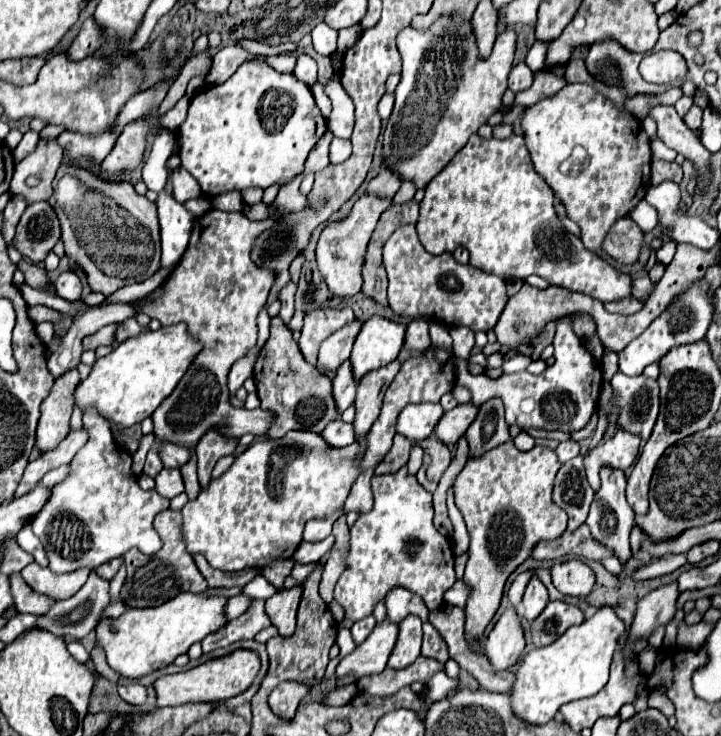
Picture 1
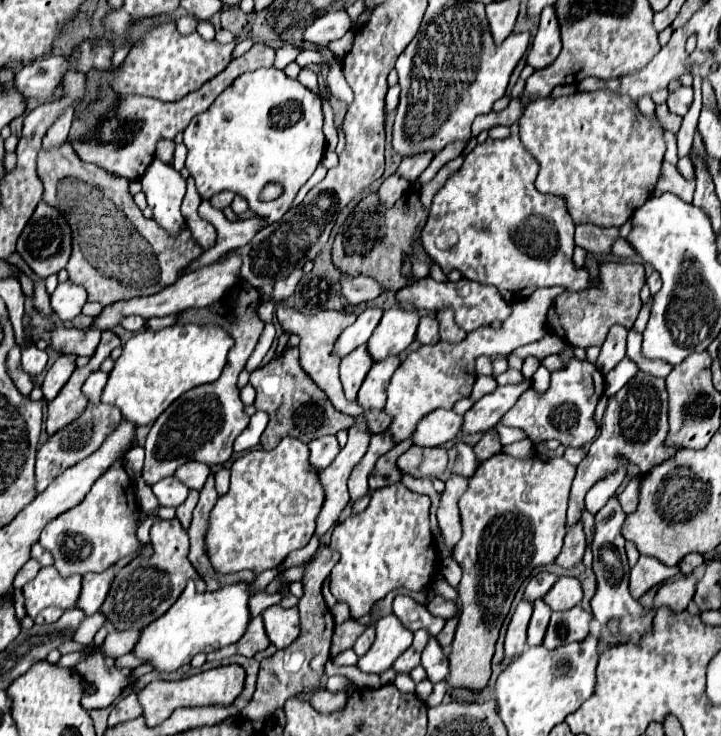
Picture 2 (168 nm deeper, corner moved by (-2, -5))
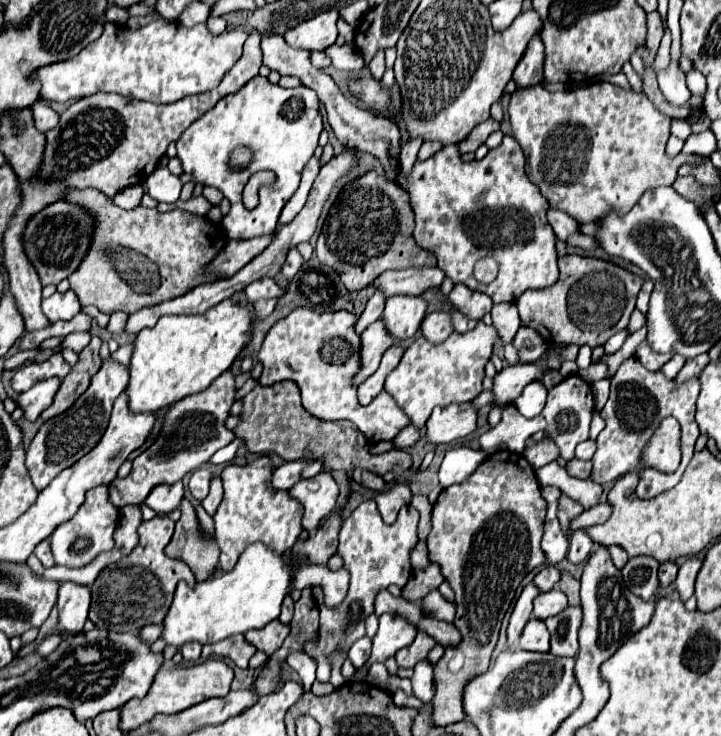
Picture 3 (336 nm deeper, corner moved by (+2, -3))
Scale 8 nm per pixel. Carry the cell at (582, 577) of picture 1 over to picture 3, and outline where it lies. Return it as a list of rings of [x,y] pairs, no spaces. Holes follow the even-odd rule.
[[[554,589],[554,591],[540,593],[534,599],[534,613],[532,615],[536,619],[548,619],[552,615],[558,615],[566,607],[568,607],[568,597],[560,589]]]

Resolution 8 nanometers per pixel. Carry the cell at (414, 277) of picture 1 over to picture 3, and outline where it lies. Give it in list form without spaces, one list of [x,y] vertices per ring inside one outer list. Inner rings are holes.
[[[464,287],[464,303],[458,305],[458,309],[468,317],[468,319],[474,319],[474,321],[480,321],[490,309],[492,309],[492,301],[490,297],[486,297],[486,293],[478,293],[478,291],[468,291]]]

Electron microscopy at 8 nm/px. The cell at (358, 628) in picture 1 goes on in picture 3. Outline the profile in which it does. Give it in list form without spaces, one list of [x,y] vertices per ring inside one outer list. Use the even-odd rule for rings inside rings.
[[[362,637],[362,639],[358,639],[358,641],[350,647],[348,659],[354,663],[356,669],[366,663],[366,659],[368,659],[368,655],[370,655],[370,647],[372,647],[372,639],[370,639],[370,637]]]

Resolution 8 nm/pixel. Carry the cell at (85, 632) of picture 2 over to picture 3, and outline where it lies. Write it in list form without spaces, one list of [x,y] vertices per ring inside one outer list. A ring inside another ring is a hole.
[[[54,633],[54,635],[46,637],[46,639],[44,639],[42,643],[40,643],[40,647],[38,647],[36,651],[38,651],[40,655],[44,655],[44,657],[46,657],[46,655],[48,655],[50,651],[54,651],[54,649],[56,649],[56,647],[58,647],[58,645],[62,643],[62,639],[64,639],[64,637],[66,637],[66,635],[60,635],[60,633]]]

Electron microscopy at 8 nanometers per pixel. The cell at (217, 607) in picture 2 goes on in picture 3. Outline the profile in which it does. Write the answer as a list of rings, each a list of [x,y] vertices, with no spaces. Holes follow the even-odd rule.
[[[254,543],[240,555],[232,571],[224,571],[214,579],[200,581],[194,587],[188,587],[186,581],[178,583],[174,601],[170,605],[166,621],[162,623],[164,629],[160,639],[170,647],[182,649],[182,645],[192,641],[198,641],[202,645],[218,643],[226,637],[246,633],[250,629],[260,629],[280,615],[282,599],[286,597],[286,593],[290,593],[292,575],[294,559],[290,561],[290,565],[286,565],[282,561],[282,555],[266,549],[260,543]]]

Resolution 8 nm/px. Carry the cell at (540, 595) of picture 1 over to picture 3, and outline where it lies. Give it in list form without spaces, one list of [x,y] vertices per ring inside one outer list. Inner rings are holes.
[[[530,619],[520,637],[520,647],[526,651],[548,651],[550,649],[548,641],[550,641],[550,633],[548,633],[544,621]]]

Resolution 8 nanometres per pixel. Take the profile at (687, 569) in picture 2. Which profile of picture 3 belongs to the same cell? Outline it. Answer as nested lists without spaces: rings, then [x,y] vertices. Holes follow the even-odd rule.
[[[662,563],[660,565],[660,571],[658,571],[660,585],[662,587],[668,587],[676,579],[676,573],[678,573],[678,565],[676,563]]]

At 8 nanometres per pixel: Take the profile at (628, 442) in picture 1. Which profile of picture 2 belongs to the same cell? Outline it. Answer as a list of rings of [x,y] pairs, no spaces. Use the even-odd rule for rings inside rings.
[[[622,467],[622,471],[618,471],[618,475],[612,475],[610,479],[602,479],[598,481],[588,493],[586,493],[586,511],[590,511],[592,515],[596,515],[606,503],[608,499],[616,493],[616,489],[620,487],[620,483],[626,477],[626,467]]]

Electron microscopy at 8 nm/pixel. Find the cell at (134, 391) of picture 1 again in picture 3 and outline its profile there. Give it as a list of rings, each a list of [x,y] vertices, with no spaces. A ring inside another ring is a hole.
[[[222,301],[210,307],[202,315],[166,315],[152,329],[142,329],[132,343],[132,359],[130,359],[130,381],[124,389],[128,395],[128,409],[132,413],[156,413],[186,395],[200,393],[210,387],[210,383],[238,357],[240,349],[250,341],[252,333],[252,317],[244,305],[232,305],[232,301]]]

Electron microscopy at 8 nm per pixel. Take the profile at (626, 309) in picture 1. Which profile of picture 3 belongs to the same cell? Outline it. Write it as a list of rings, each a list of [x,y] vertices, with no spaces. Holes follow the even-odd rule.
[[[566,255],[558,261],[560,279],[548,289],[530,289],[516,301],[522,325],[536,329],[546,341],[574,345],[604,345],[614,333],[624,329],[636,305],[642,277],[602,259]]]

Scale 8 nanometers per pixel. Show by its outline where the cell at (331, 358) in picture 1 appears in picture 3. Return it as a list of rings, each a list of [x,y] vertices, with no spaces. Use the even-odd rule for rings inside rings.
[[[376,291],[376,293],[368,299],[364,313],[362,313],[362,315],[358,317],[358,321],[356,321],[356,329],[358,329],[358,333],[362,333],[368,325],[372,325],[374,321],[378,321],[378,319],[382,317],[384,301],[386,301],[386,297],[384,297],[382,291]]]

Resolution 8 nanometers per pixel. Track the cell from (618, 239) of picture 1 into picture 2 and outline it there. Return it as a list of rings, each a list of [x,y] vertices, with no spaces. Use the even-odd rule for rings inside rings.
[[[580,223],[576,225],[574,233],[574,245],[586,249],[588,253],[610,253],[612,243],[618,239],[616,227],[598,227],[592,223]]]

